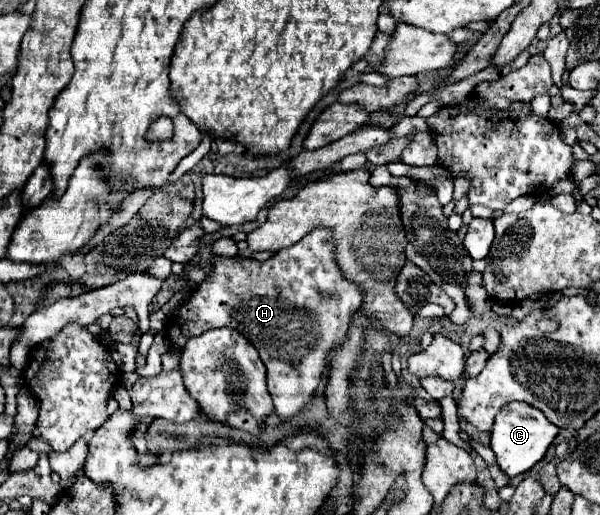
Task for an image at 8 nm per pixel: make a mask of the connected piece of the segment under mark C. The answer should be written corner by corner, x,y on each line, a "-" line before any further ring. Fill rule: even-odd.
508,403
494,417
494,427
490,431
490,449
494,451
496,463
502,473
506,473
508,477
516,477
530,471
544,457
558,431
560,429
554,427
542,415
542,411
536,411
528,403

